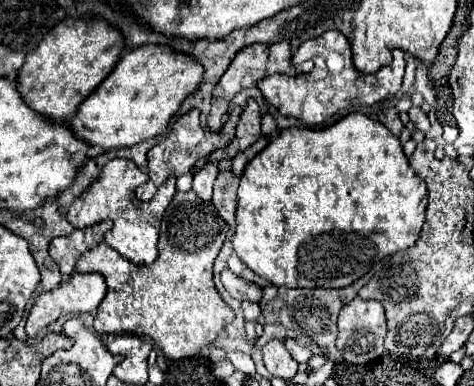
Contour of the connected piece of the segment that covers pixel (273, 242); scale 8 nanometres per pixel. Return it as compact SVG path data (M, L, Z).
M350 113L338 123L324 127L324 129L284 129L276 139L272 139L244 169L238 187L238 211L236 211L236 233L234 233L234 251L236 255L260 277L270 281L276 287L346 287L358 281L362 275L370 271L374 263L378 263L386 255L394 255L396 251L404 251L406 247L414 245L420 229L424 225L424 211L426 211L426 183L410 169L406 155L402 153L402 143L396 135L392 135L382 123L372 121L364 113Z

